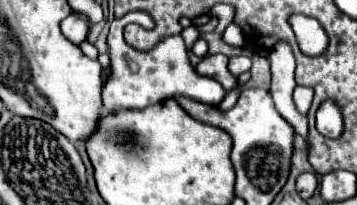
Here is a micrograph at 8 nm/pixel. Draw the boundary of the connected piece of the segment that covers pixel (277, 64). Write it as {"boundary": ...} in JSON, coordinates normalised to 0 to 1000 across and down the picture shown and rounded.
{"boundary":[[[779,205],[768,244],[751,273],[762,322],[762,429],[756,459],[768,478],[768,507],[779,546],[824,615],[824,634],[857,673],[863,654],[863,585],[857,566],[835,556],[824,498],[818,498],[818,439],[829,429],[824,400],[824,341],[818,341],[818,244],[801,205]]]}

